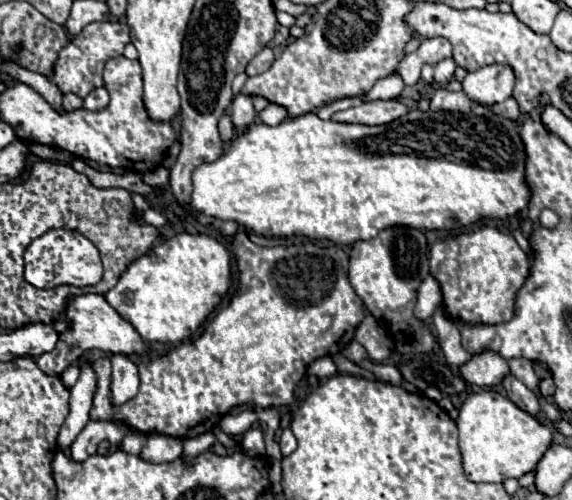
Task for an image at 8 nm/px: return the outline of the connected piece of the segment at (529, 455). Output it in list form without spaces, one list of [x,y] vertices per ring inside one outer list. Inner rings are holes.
[[[494,390],[470,394],[460,408],[456,426],[460,432],[460,450],[462,450],[462,460],[464,460],[464,472],[472,482],[504,482],[506,478],[520,478],[528,472],[534,472],[536,464],[540,462],[540,458],[548,450],[548,446],[552,446],[552,430],[548,426],[544,426],[542,422],[538,422],[536,416],[520,410],[512,400],[508,400],[506,396],[502,396]]]

